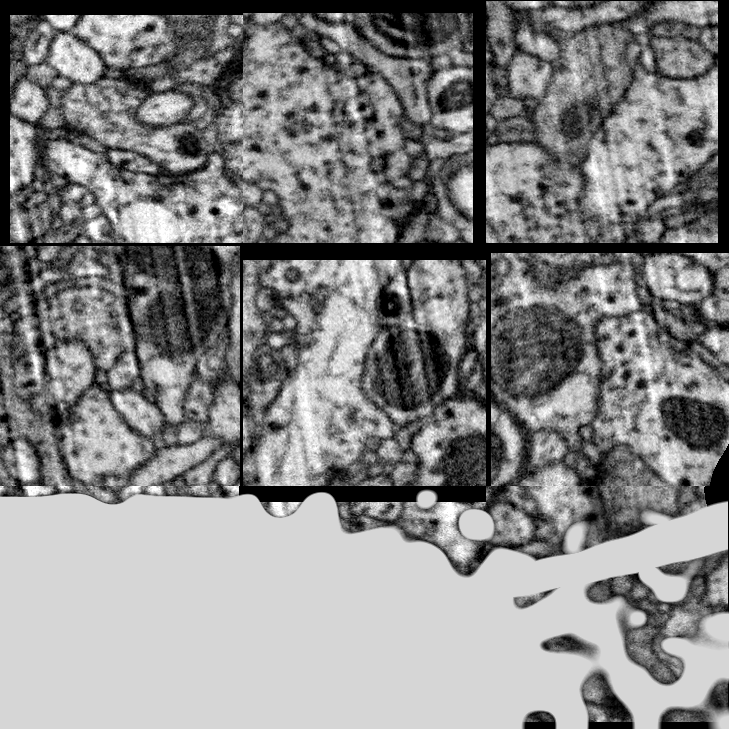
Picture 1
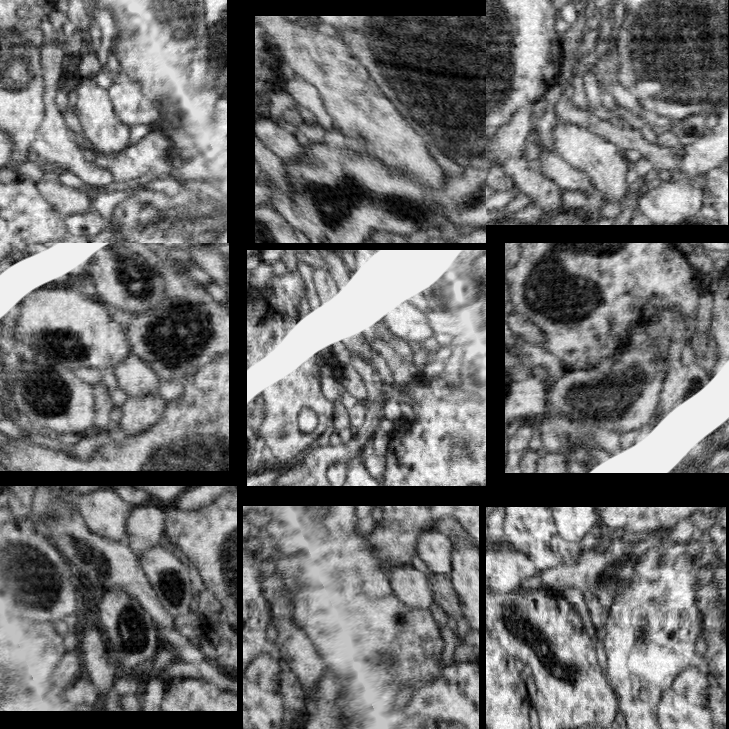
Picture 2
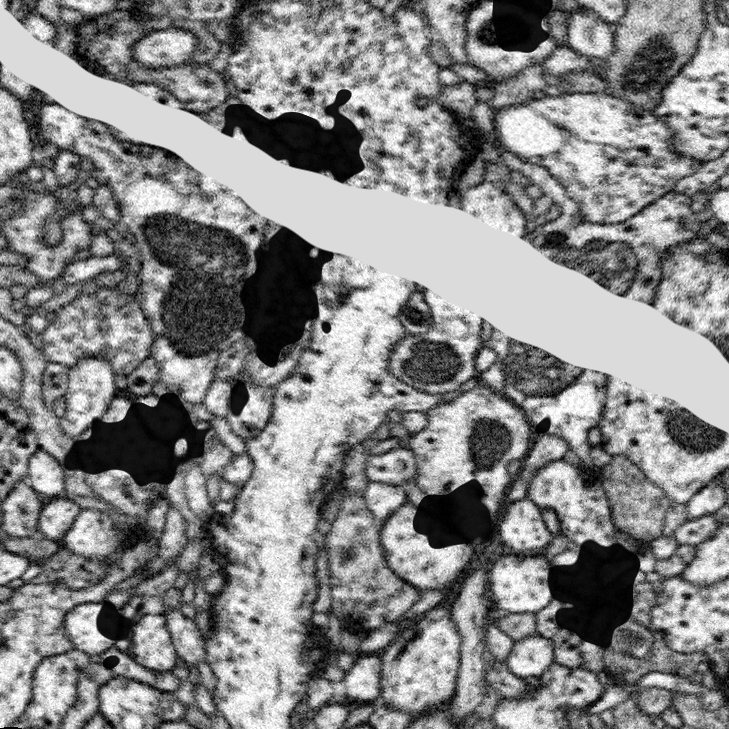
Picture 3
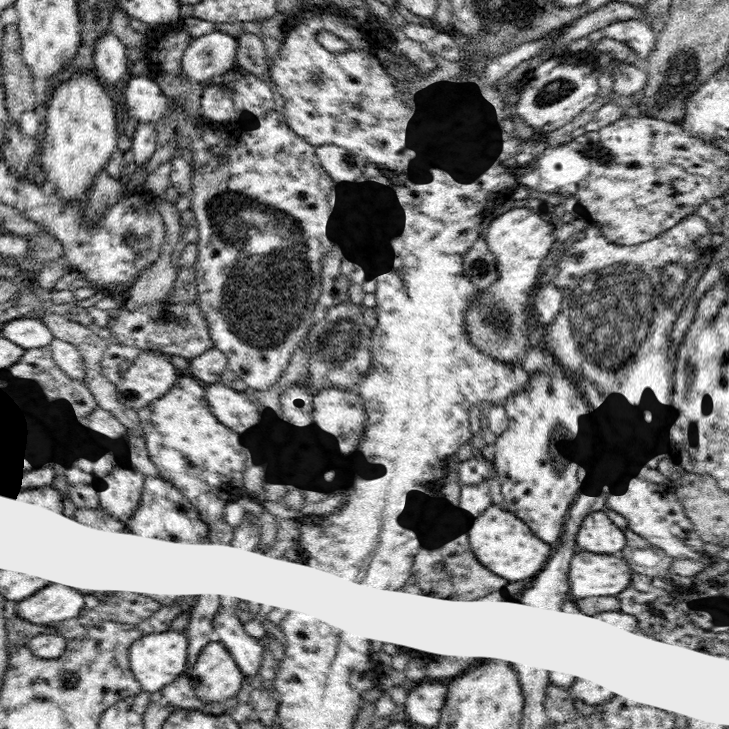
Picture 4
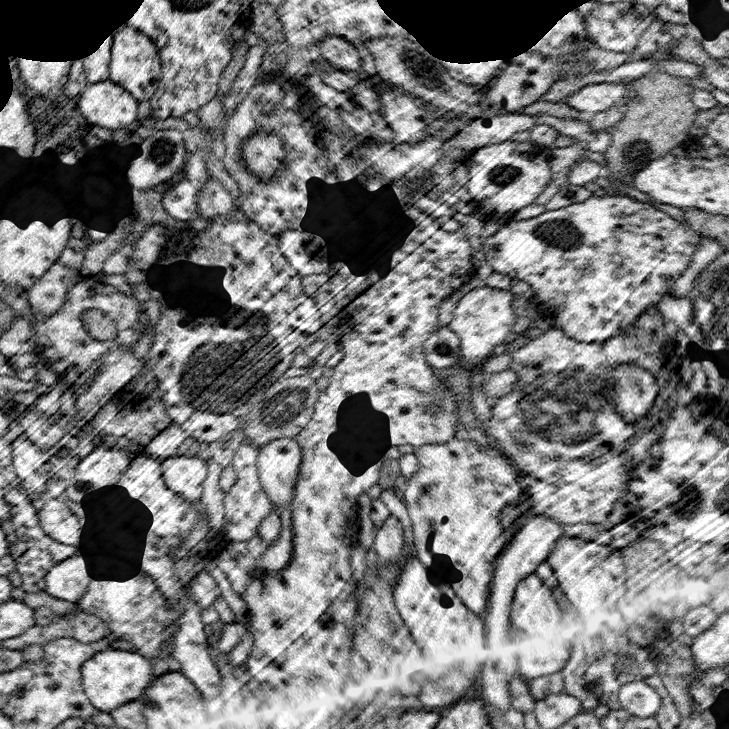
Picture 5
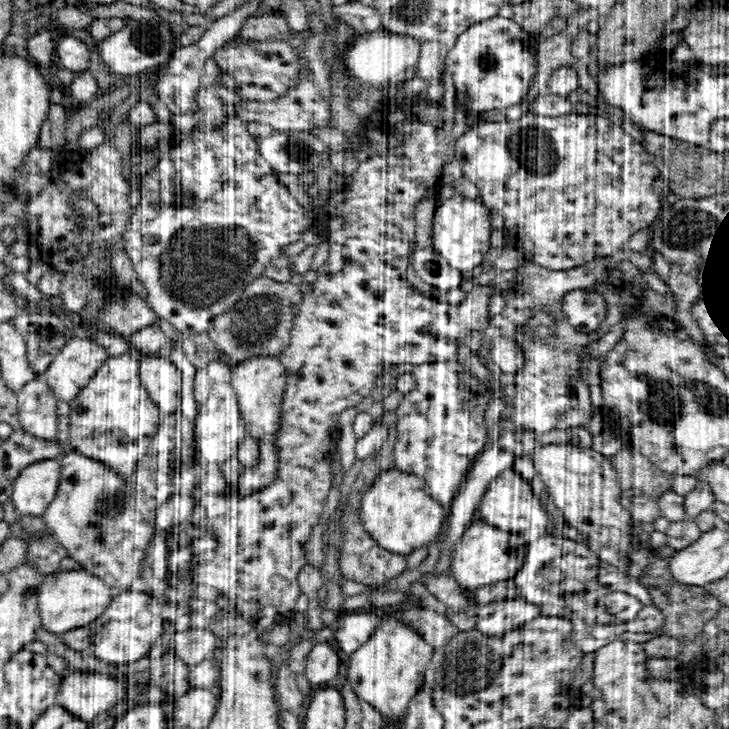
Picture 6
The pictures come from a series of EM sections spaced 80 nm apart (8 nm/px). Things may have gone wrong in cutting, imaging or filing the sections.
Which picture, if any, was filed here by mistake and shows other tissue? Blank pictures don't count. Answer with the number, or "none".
2

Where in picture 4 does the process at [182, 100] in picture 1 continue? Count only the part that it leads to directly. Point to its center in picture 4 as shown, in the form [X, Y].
[207, 56]

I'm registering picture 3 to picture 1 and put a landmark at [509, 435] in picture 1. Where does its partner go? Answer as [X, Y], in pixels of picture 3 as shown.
[520, 423]

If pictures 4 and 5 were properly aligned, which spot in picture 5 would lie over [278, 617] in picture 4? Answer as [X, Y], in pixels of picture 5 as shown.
[241, 647]

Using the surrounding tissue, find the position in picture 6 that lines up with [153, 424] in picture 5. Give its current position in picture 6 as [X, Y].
[131, 312]

